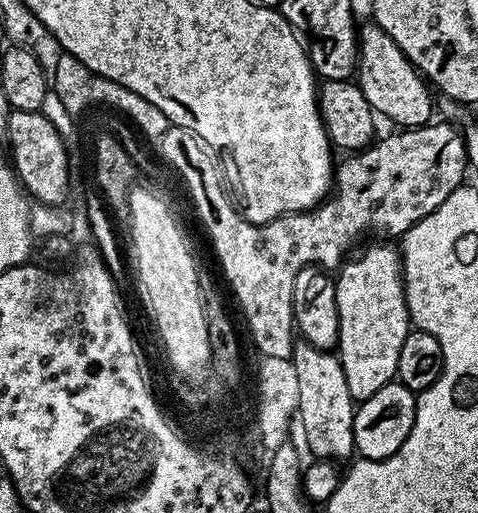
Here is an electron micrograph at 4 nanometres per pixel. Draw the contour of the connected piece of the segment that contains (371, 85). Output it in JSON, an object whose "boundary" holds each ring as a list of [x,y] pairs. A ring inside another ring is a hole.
{"boundary":[[[373,22],[364,23],[358,29],[358,71],[356,73],[356,83],[362,89],[364,98],[368,98],[368,102],[373,106],[375,113],[379,117],[387,116],[399,129],[420,128],[423,124],[431,123],[433,112],[436,112],[436,100],[430,97],[432,88],[424,79],[421,72],[415,68],[414,64],[406,55],[404,50],[400,50],[400,46],[396,46],[396,42],[392,42],[392,38],[388,38],[388,34],[384,34],[384,30],[380,30],[380,26]]]}

